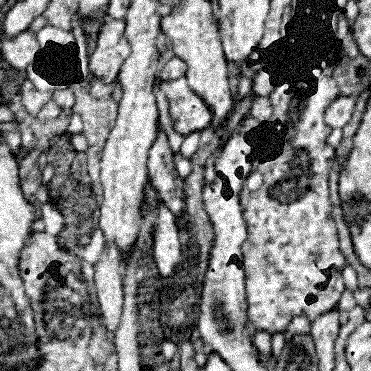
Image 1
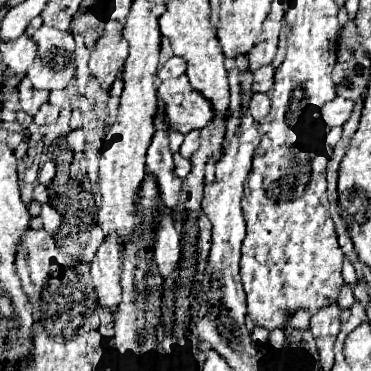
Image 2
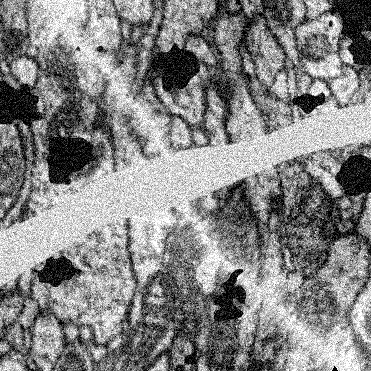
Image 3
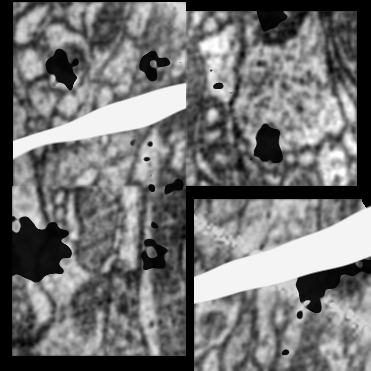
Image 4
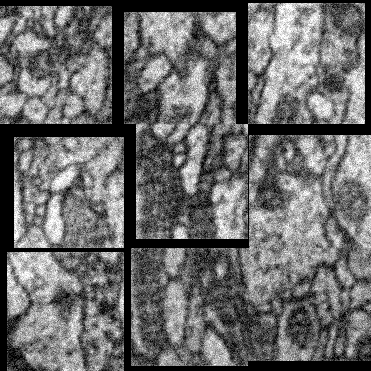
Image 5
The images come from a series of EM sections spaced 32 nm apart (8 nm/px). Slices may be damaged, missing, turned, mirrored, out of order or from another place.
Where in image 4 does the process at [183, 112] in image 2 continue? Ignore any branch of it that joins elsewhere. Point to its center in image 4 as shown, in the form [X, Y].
[215, 317]

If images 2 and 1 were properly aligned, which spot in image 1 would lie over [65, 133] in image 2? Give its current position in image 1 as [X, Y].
[65, 133]

